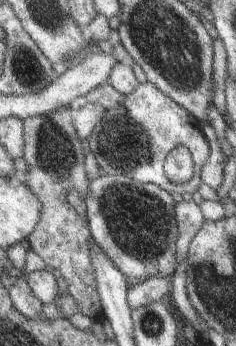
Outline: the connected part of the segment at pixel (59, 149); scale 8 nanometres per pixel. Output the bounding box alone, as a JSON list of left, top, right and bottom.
[20,108,102,319]

